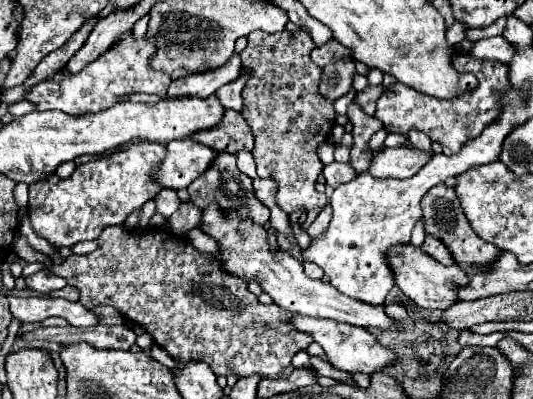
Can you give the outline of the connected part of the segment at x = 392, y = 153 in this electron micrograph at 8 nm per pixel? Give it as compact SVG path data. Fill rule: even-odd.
M410 147L384 149L374 153L368 171L376 179L408 179L416 175L428 159L430 157L424 157L424 153Z

